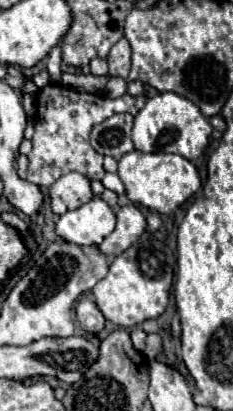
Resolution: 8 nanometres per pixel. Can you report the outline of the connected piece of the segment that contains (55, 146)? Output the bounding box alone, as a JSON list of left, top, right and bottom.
[27,83,145,187]

